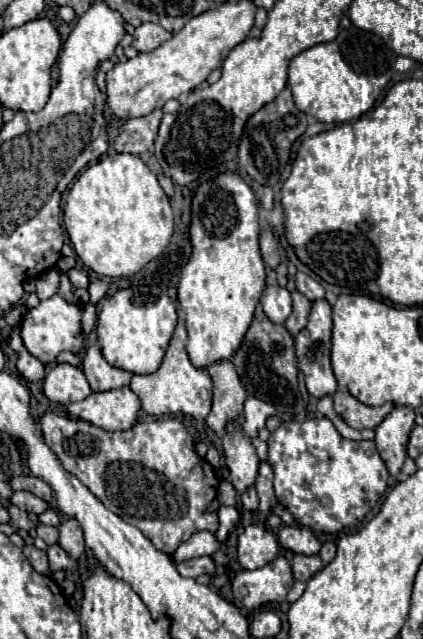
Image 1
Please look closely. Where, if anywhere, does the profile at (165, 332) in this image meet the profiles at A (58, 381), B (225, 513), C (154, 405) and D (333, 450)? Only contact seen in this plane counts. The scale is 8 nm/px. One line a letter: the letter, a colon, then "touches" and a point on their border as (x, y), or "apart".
A: apart
B: apart
C: touches (165, 351)
D: apart

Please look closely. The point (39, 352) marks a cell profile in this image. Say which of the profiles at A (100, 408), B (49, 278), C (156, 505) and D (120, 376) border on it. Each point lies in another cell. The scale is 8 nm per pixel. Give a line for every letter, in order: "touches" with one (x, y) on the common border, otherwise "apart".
A: apart
B: touches (49, 297)
C: apart
D: touches (85, 347)

